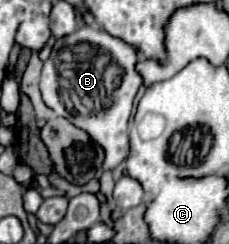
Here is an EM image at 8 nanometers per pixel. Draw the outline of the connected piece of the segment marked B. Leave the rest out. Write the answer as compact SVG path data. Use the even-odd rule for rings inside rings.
M84 25L76 29L70 37L56 39L50 59L44 63L42 79L40 79L40 91L44 97L44 103L60 117L66 117L72 125L84 129L92 141L102 145L106 157L104 157L104 171L112 171L128 157L128 121L134 105L134 97L142 85L142 77L136 73L134 65L138 61L138 55L132 45L124 43L118 37L112 37L104 29Z

